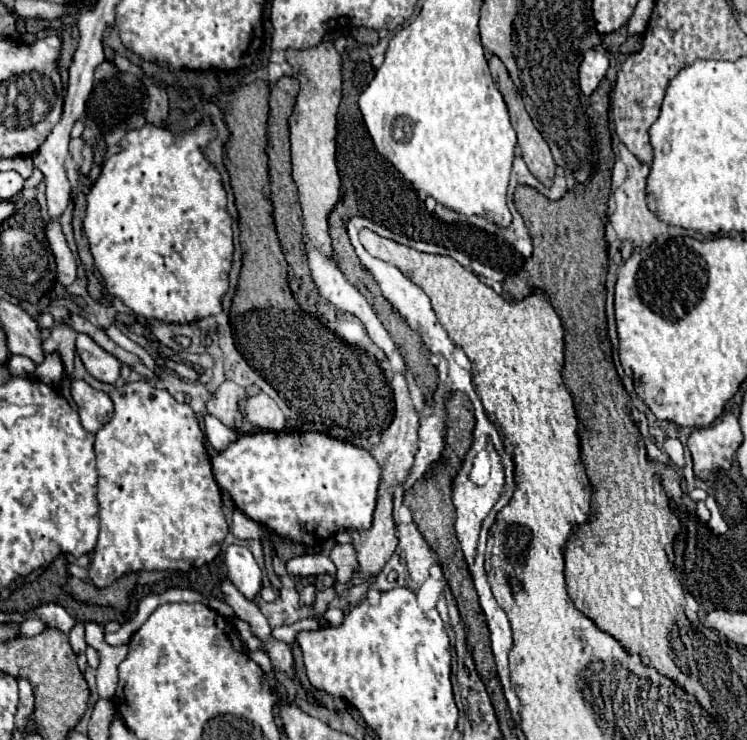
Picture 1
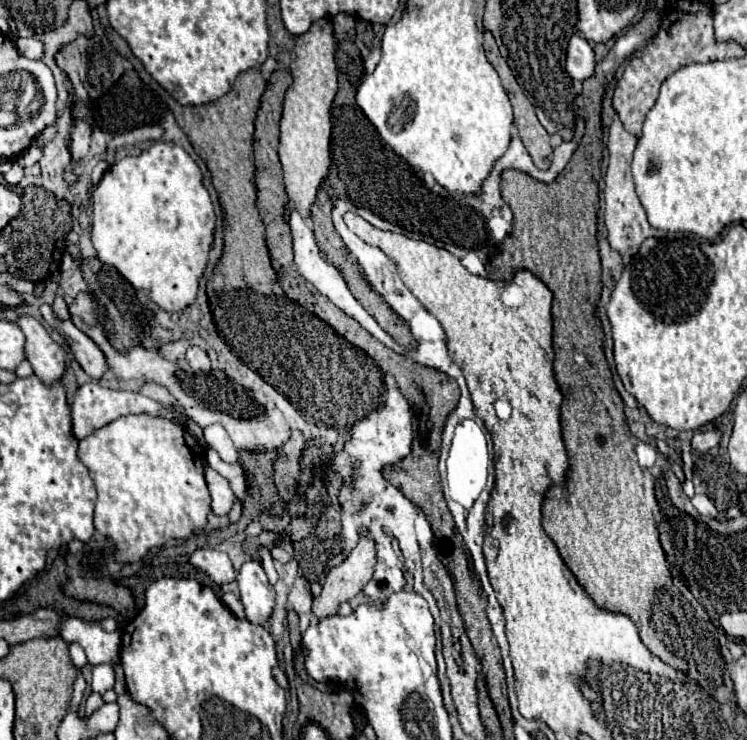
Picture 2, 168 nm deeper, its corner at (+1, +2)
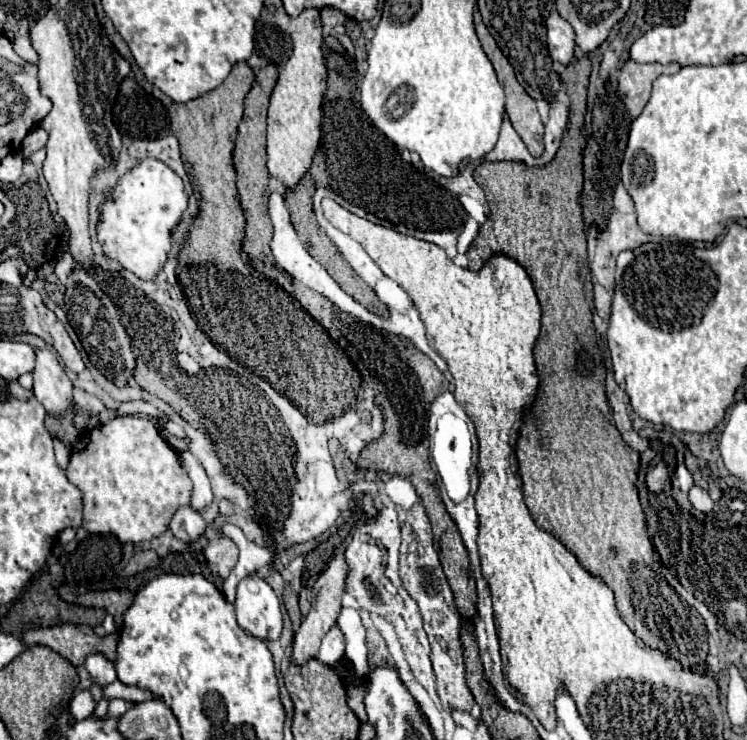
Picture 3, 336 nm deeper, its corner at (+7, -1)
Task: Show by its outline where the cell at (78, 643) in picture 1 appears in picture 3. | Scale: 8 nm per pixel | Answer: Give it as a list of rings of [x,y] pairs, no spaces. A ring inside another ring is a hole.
[[[91,654],[85,660],[85,668],[93,676],[93,680],[99,682],[99,684],[111,684],[111,682],[117,680],[115,664],[111,660],[107,660],[105,656],[101,656],[101,654]]]

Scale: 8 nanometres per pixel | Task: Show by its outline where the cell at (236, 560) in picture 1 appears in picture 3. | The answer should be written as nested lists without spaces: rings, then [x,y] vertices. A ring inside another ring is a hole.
[[[247,576],[239,582],[235,600],[237,624],[261,640],[277,640],[283,630],[281,602],[273,588],[259,576]]]

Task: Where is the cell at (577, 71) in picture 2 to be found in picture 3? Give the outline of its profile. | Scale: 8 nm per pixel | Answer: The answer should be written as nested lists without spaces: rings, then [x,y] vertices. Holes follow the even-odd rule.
[[[553,10],[549,18],[545,18],[545,30],[547,30],[547,48],[553,62],[559,62],[561,66],[567,66],[573,60],[575,50],[575,32],[571,24]]]

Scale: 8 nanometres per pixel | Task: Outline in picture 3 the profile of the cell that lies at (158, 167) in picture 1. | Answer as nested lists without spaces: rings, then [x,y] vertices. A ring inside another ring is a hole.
[[[147,158],[119,180],[113,200],[105,202],[99,224],[99,244],[107,256],[119,260],[129,272],[153,280],[171,248],[171,230],[185,208],[187,194],[181,178],[161,160]]]

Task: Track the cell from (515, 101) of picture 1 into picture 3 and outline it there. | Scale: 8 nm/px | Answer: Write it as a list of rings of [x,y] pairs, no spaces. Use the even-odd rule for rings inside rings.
[[[475,12],[475,28],[477,28],[477,36],[479,36],[481,44],[483,44],[483,50],[485,50],[485,54],[489,56],[489,60],[493,62],[493,68],[495,68],[495,72],[497,72],[497,76],[499,76],[499,82],[501,82],[503,90],[505,90],[505,98],[507,98],[507,102],[505,102],[505,112],[507,112],[513,128],[515,128],[517,134],[523,138],[523,142],[525,142],[525,146],[529,148],[529,152],[531,152],[533,156],[541,156],[541,152],[543,152],[543,122],[541,122],[541,118],[539,118],[535,100],[533,100],[533,98],[525,92],[525,88],[517,82],[513,66],[509,64],[509,60],[505,58],[505,54],[501,54],[501,50],[497,48],[495,38],[489,34],[487,26],[481,22],[479,12]]]

